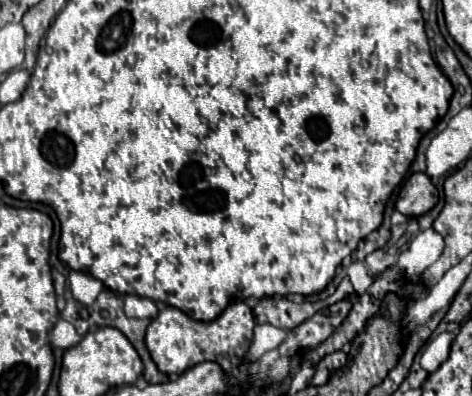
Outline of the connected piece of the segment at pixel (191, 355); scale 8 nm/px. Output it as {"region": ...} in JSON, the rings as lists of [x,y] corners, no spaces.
{"region":[[[244,300],[232,302],[216,320],[196,322],[188,318],[182,310],[174,306],[164,306],[158,316],[146,328],[146,346],[158,370],[166,374],[182,374],[190,366],[196,366],[206,360],[218,362],[226,372],[238,368],[246,350],[250,348],[254,332],[254,314],[244,304]]]}

